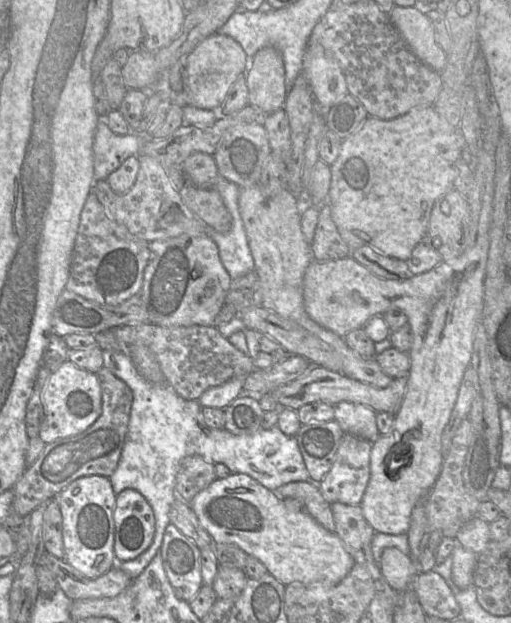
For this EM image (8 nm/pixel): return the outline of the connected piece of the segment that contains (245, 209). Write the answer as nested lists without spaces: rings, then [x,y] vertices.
[[[258,184],[239,189],[238,209],[261,284],[261,306],[296,322],[329,344],[342,361],[342,374],[377,388],[387,387],[394,378],[382,371],[375,358],[360,357],[348,347],[343,337],[316,323],[305,311],[303,277],[314,258],[311,245],[301,229],[302,204],[284,187],[280,191],[267,191],[266,187]]]

